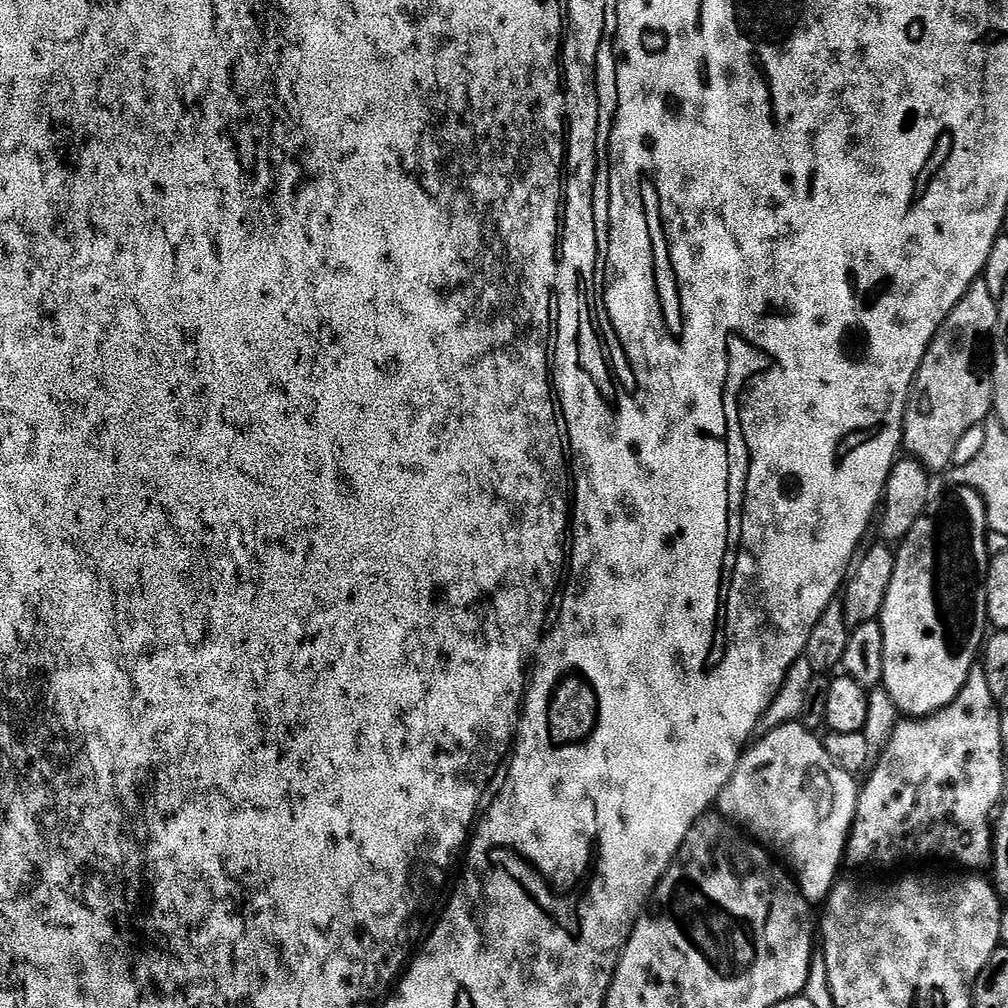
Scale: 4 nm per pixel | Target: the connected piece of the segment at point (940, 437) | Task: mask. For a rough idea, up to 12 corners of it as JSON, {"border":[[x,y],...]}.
{"border":[[983,278],[950,310],[904,411],[903,451],[947,473],[992,412]]}

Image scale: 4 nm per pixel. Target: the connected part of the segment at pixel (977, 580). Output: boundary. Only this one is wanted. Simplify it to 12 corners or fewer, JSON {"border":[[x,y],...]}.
{"border":[[929,499],[880,611],[897,713],[958,698],[990,628],[986,506]]}

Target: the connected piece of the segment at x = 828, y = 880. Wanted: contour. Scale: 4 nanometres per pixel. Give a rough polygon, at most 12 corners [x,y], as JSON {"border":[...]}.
{"border":[[793,722],[759,737],[718,812],[809,904],[846,860],[857,777]]}

